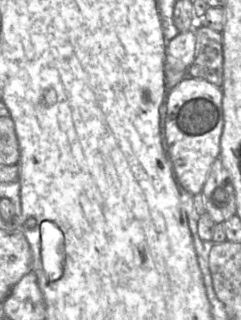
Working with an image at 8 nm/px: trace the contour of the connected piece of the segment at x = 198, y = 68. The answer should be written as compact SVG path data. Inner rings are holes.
M195 23L195 57L187 69L187 77L201 78L221 86L223 79L222 33Z

